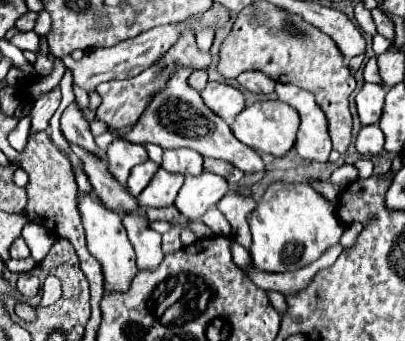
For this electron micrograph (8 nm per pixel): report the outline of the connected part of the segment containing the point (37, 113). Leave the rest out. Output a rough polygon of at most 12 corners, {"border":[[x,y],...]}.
{"border":[[58,87],[38,97],[32,113],[32,133],[48,129],[60,105]]}

